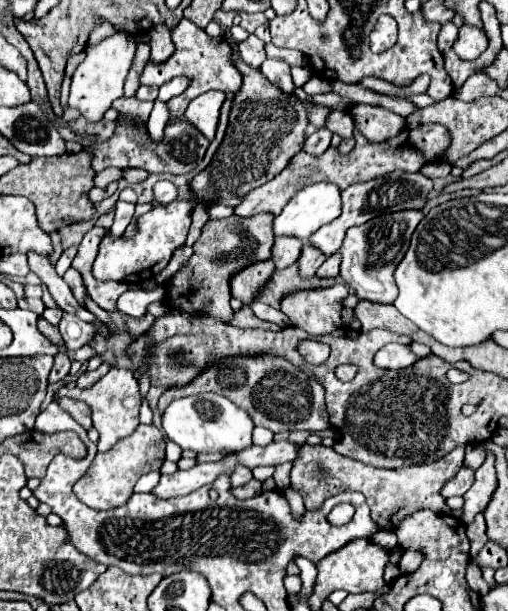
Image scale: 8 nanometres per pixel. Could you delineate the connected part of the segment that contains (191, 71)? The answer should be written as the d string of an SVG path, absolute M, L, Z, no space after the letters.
M182 19L172 29L172 41L176 45L174 55L166 63L160 63L160 65L148 63L144 67L144 71L142 71L142 77L140 77L140 85L156 85L156 87L176 79L176 77L188 77L190 79L190 85L188 85L188 89L184 93L180 93L178 97L166 101L166 107L168 107L168 113L170 113L170 121L182 119L188 103L194 97L198 97L198 95L202 95L202 93L206 93L210 89L220 89L224 93L238 93L238 89L242 87L242 75L234 67L234 63L230 63L232 47L228 45L228 41L224 37L208 37L204 29L196 27L188 19Z

